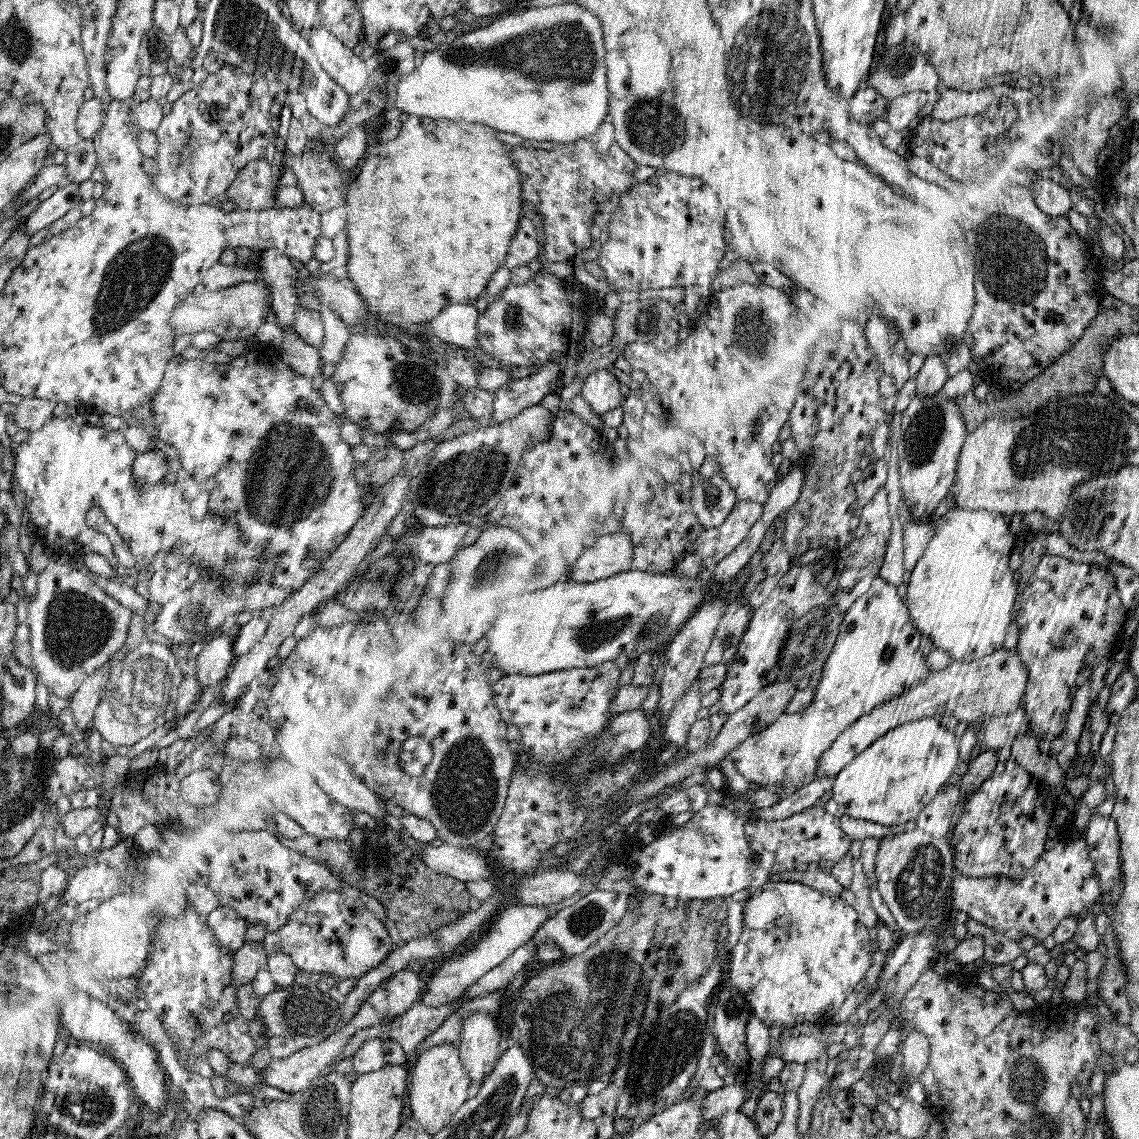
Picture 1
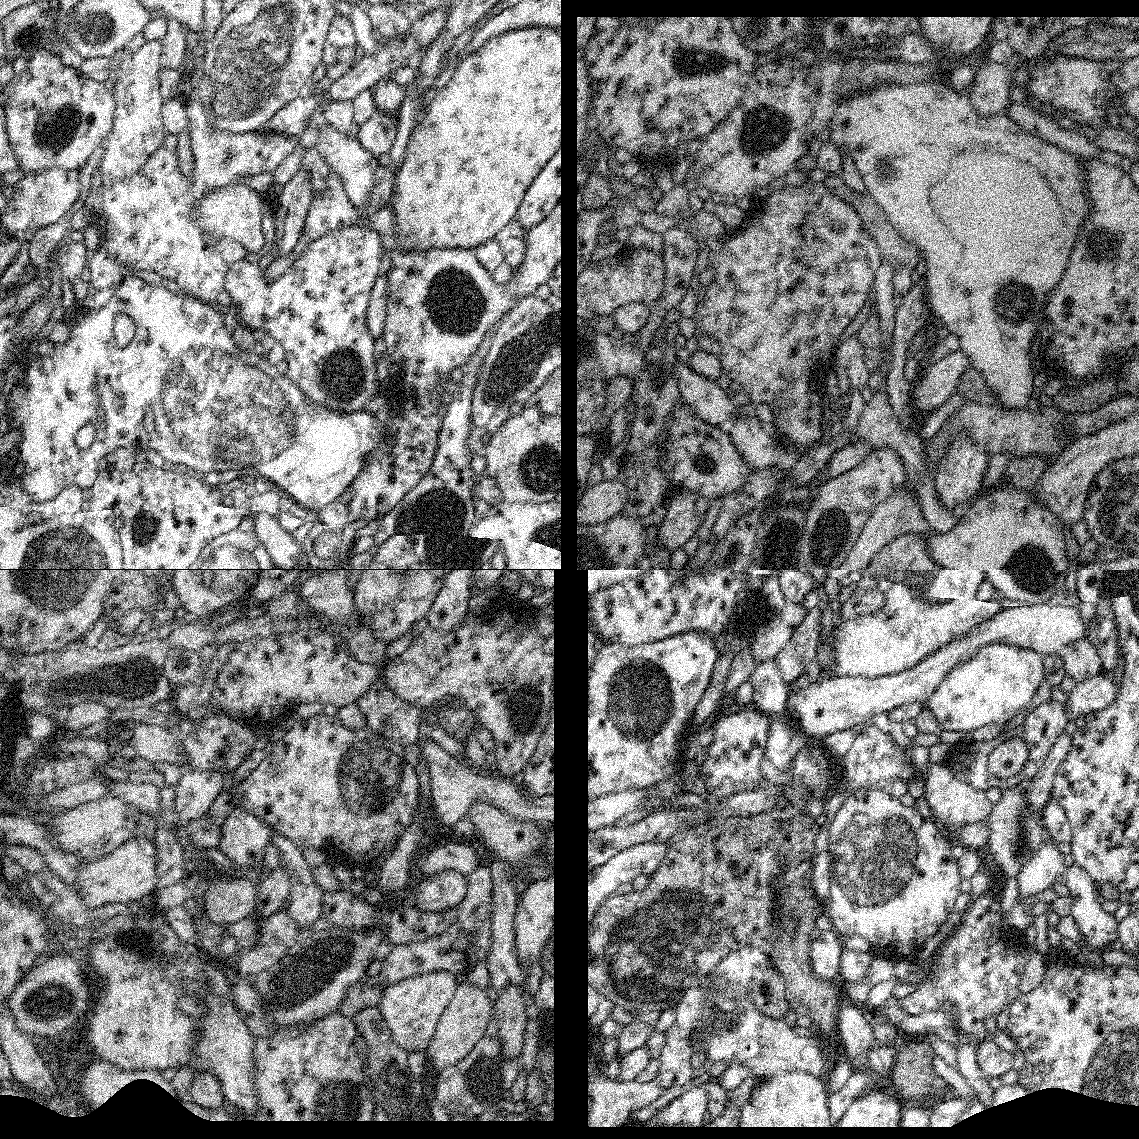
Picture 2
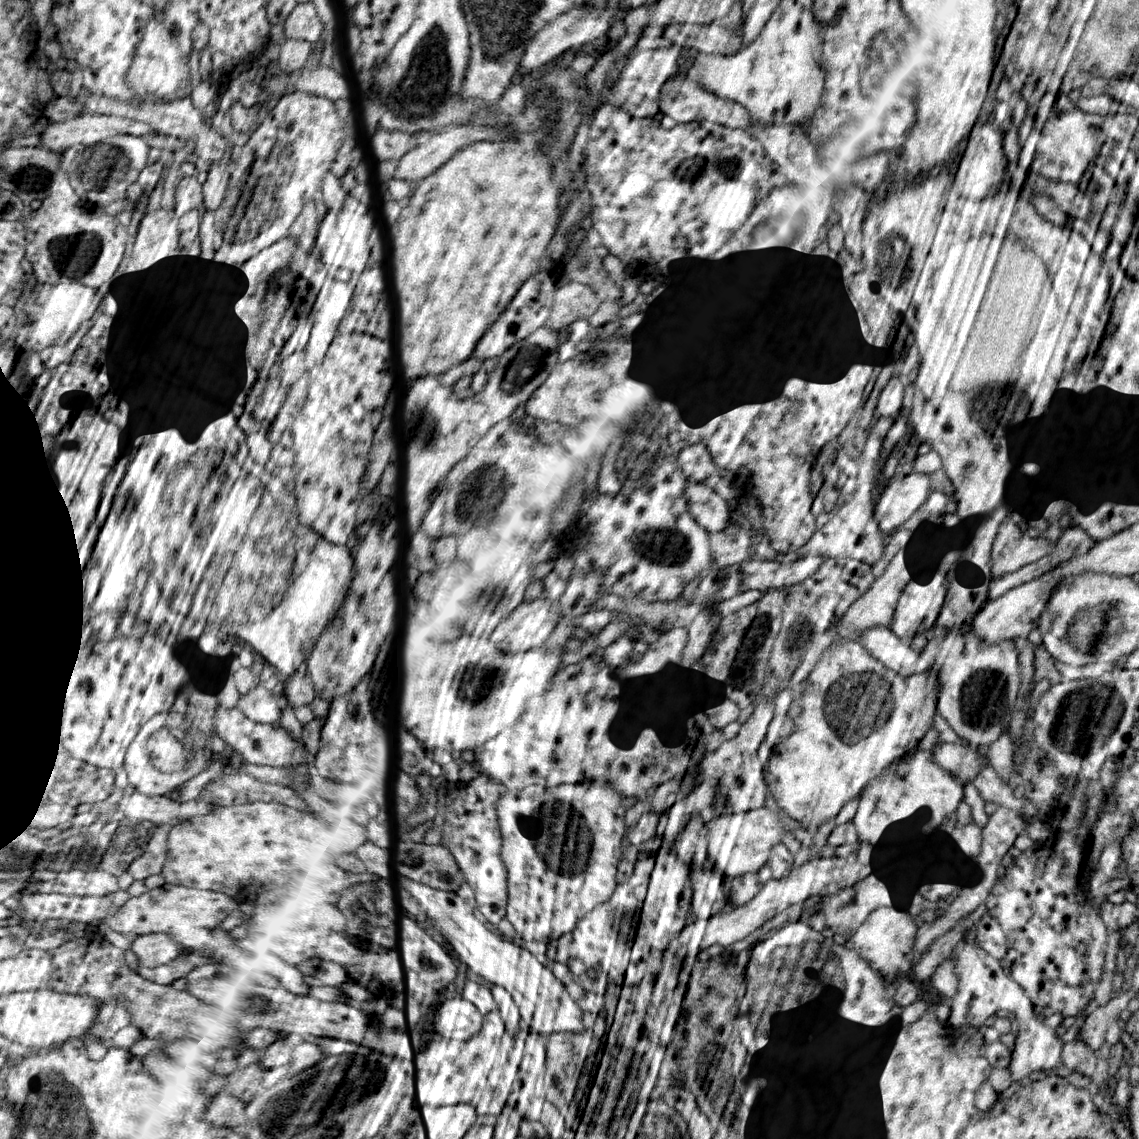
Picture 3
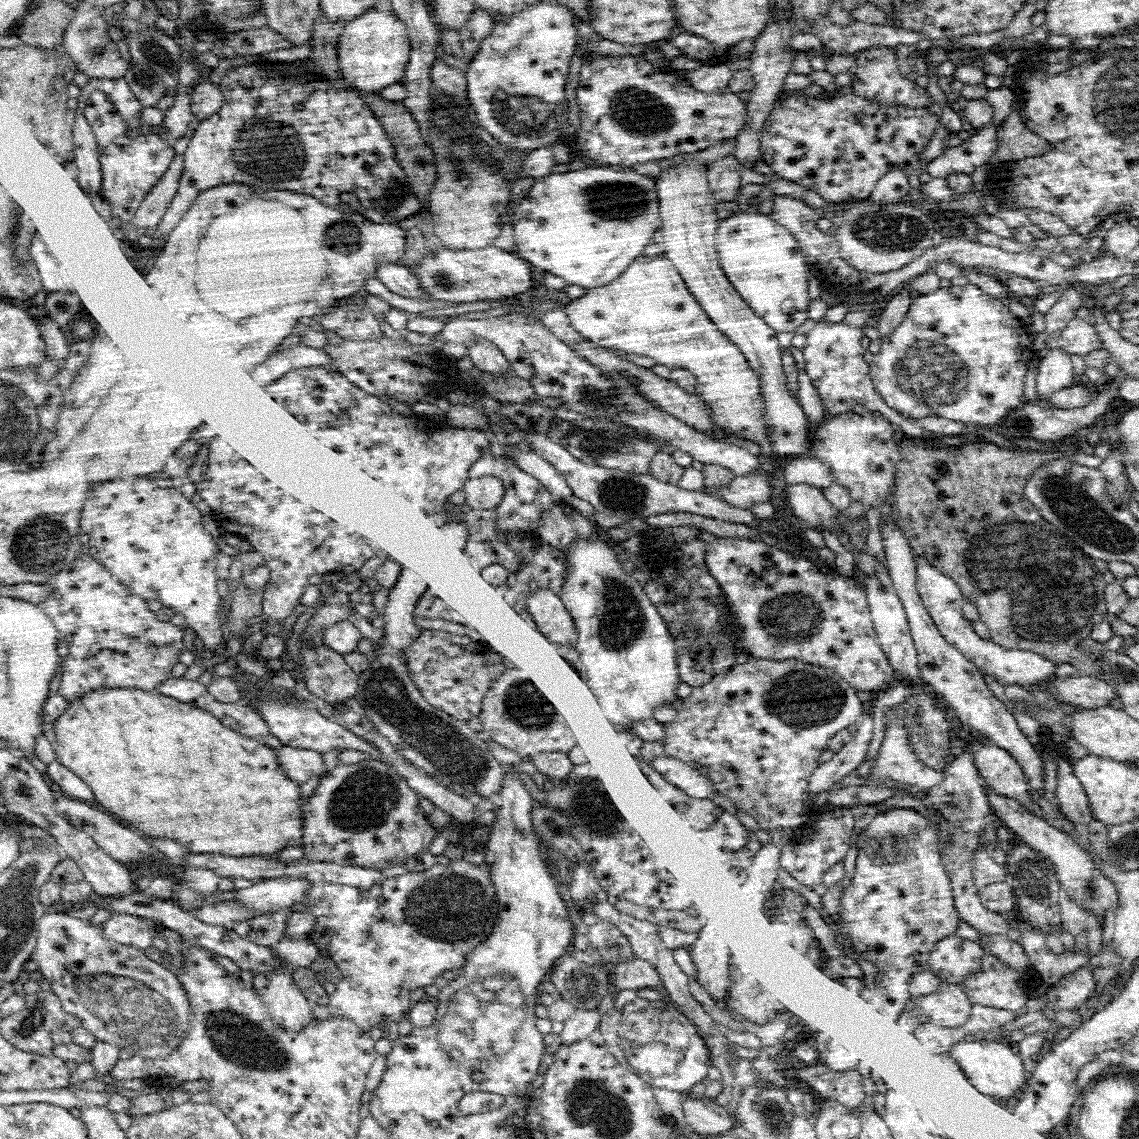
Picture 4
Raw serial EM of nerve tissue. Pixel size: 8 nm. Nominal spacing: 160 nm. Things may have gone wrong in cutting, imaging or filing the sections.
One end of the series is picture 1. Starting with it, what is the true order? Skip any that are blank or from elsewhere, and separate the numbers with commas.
1, 4, 2, 3

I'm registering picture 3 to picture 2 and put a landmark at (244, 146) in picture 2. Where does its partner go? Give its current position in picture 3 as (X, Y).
(271, 259)

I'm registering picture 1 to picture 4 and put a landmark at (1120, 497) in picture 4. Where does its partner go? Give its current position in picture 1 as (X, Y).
(660, 1101)

